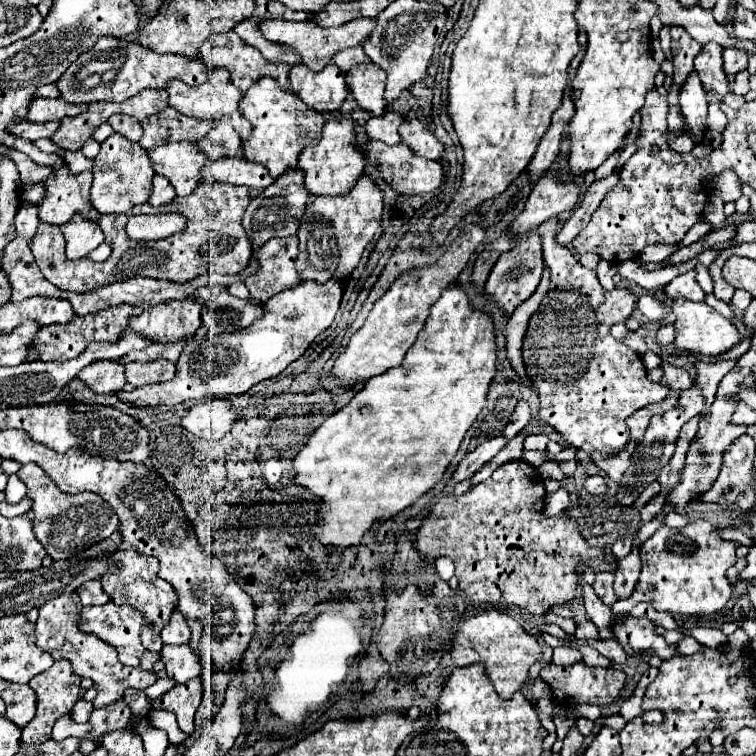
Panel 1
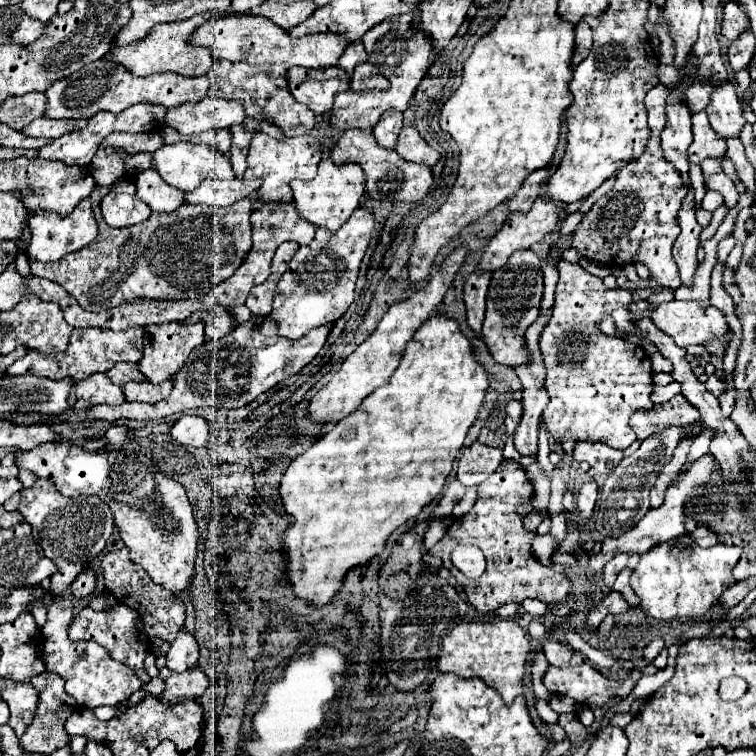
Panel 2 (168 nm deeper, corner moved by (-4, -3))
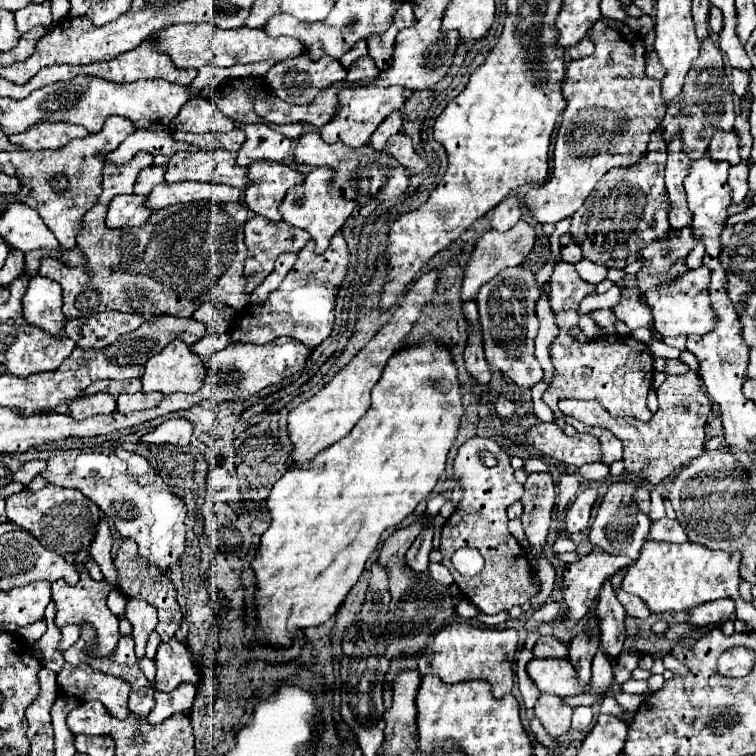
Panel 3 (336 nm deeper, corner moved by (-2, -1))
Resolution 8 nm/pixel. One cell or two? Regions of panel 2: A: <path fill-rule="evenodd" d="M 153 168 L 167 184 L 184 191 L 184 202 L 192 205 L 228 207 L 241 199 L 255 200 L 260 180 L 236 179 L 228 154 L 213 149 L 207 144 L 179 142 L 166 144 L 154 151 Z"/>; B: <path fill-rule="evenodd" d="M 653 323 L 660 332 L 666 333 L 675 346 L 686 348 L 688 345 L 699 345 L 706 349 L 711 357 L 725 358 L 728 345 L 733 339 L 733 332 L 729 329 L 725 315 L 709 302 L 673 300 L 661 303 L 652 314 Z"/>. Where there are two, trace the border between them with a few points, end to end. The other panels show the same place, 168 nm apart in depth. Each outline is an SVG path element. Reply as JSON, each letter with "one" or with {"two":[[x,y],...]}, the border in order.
{"A":{"two":[[234,178],[219,179],[210,177],[204,179],[196,187],[184,192]]},"B":{"two":[[729,331],[708,338],[701,343]]}}

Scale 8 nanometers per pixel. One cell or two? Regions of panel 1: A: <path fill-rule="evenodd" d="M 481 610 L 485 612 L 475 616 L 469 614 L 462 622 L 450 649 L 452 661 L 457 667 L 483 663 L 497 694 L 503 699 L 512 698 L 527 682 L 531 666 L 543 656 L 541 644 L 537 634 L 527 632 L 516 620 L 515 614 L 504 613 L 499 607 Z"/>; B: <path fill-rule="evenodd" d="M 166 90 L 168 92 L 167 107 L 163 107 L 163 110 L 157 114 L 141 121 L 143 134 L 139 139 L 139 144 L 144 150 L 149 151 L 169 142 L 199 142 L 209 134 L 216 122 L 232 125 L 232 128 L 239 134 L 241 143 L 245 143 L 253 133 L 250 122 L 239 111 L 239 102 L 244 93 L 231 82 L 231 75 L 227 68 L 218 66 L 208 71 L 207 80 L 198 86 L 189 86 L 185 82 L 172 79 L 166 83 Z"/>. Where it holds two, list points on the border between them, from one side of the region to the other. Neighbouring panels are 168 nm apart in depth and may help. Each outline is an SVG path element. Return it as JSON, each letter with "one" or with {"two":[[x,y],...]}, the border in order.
{"A":"one","B":{"two":[[168,105],[185,115],[201,117],[213,123]]}}

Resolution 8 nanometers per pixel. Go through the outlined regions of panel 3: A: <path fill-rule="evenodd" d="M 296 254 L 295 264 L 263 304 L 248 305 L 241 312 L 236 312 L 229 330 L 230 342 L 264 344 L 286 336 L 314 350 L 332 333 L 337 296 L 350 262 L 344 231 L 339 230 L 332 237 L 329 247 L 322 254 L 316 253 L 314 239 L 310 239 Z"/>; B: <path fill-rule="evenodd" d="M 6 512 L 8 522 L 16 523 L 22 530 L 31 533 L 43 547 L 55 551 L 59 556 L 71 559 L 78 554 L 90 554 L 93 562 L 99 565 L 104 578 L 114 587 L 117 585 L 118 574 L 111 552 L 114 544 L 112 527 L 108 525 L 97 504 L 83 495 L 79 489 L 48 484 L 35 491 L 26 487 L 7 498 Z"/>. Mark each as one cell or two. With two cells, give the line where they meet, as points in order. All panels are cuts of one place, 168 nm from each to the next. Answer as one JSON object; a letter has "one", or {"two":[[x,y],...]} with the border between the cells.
{"A":"one","B":{"two":[[104,517],[99,521],[90,544],[89,553]]}}

